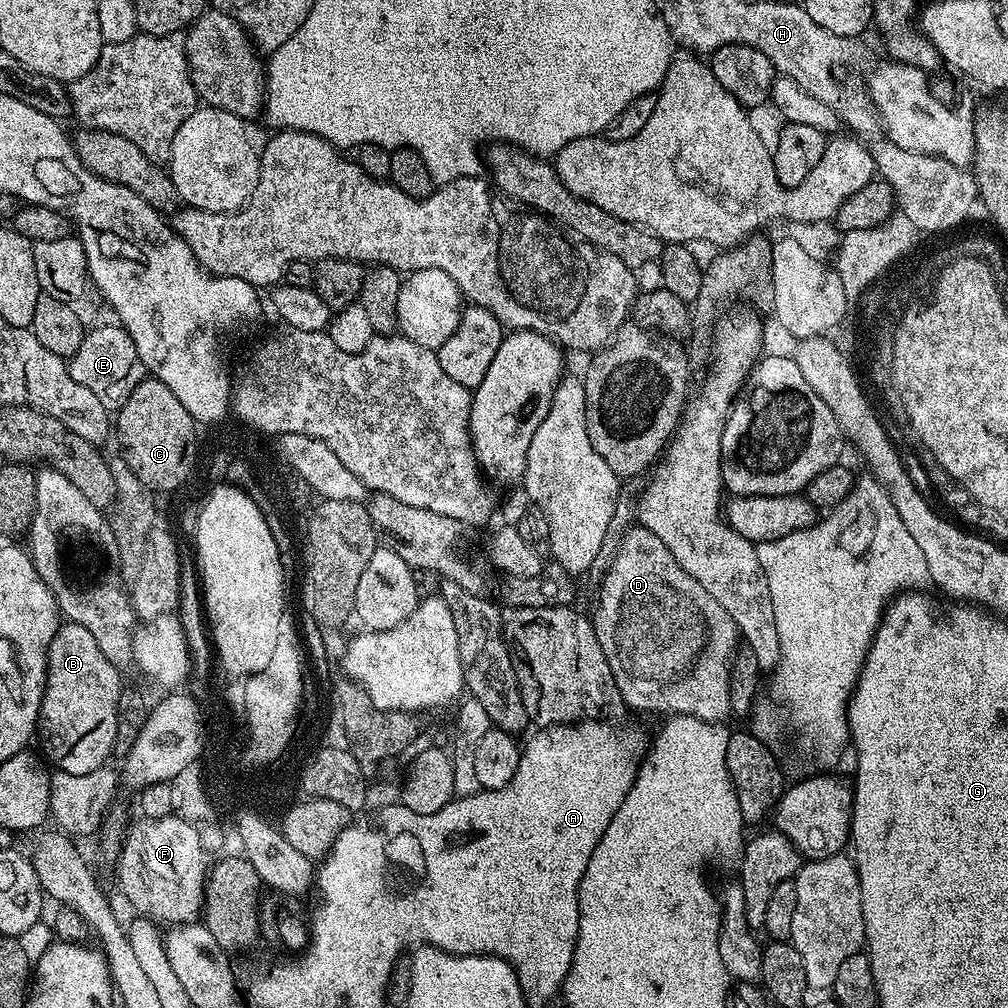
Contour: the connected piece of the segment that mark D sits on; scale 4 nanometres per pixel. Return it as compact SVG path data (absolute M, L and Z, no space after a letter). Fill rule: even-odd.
M632 526L620 541L620 549L600 584L596 613L591 613L590 619L625 705L640 712L661 712L664 718L693 716L711 724L727 721L727 716L733 715L732 673L738 652L736 623L711 594L706 594L674 562L674 554L666 550L658 534L643 526Z

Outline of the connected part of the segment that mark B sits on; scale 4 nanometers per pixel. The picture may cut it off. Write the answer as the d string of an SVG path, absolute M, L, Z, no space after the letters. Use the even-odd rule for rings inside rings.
M71 622L61 623L56 629L48 647L48 677L44 683L40 717L36 723L38 744L40 740L44 747L43 755L49 765L66 774L90 774L90 770L98 770L109 763L118 730L116 711L122 691L120 676L121 669L113 666L110 658L106 658L106 654L98 650L98 642L94 642L90 630Z

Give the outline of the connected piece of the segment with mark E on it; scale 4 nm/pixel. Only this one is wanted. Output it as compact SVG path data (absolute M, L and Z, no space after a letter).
M119 323L104 324L101 328L89 327L84 333L82 346L67 361L68 373L79 385L86 387L105 408L118 410L130 398L134 386L145 379L146 369L136 353L128 331Z

